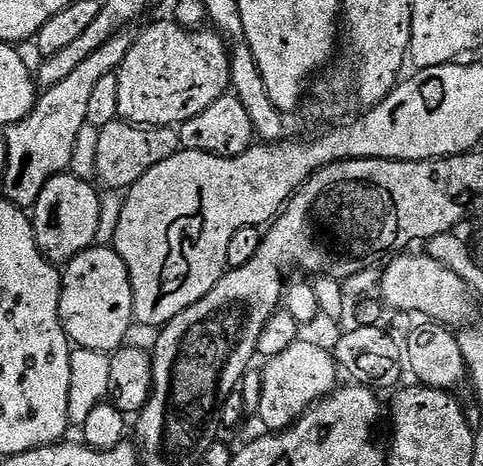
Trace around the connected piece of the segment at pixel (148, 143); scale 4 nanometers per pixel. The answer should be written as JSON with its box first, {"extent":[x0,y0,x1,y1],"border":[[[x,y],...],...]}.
{"extent":[95,120,180,192],"border":[[[117,120],[99,127],[96,136],[96,172],[95,181],[101,187],[112,192],[127,192],[132,185],[150,168],[162,164],[162,160],[170,160],[170,156],[179,154],[180,132],[170,126],[133,126],[130,122]]]}

